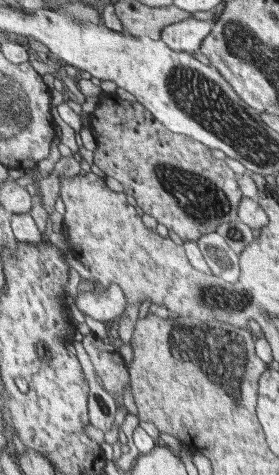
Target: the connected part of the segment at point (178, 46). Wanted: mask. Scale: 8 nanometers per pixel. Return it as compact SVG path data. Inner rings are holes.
M191 17L167 26L163 39L173 49L192 54L201 47L209 33L212 33L213 27L212 19L203 21Z

